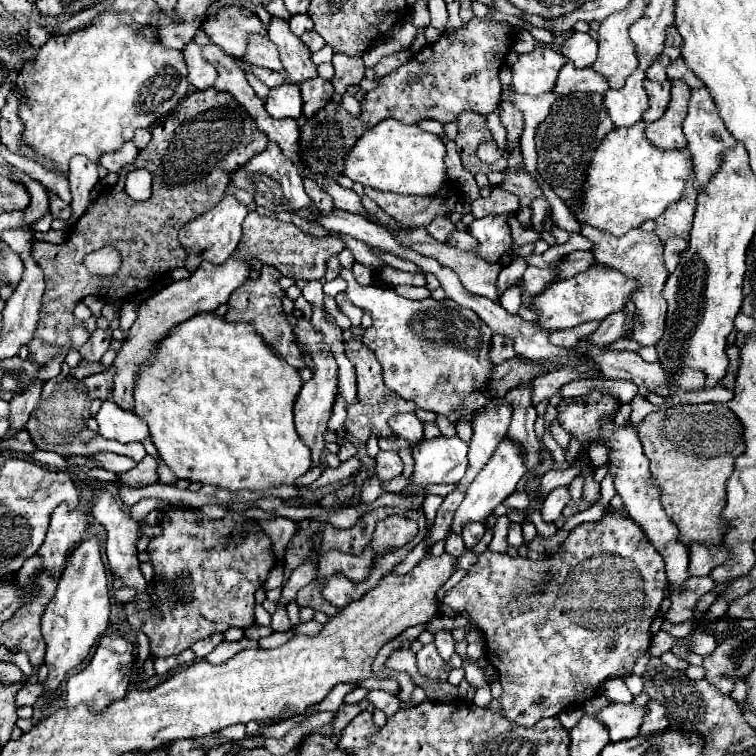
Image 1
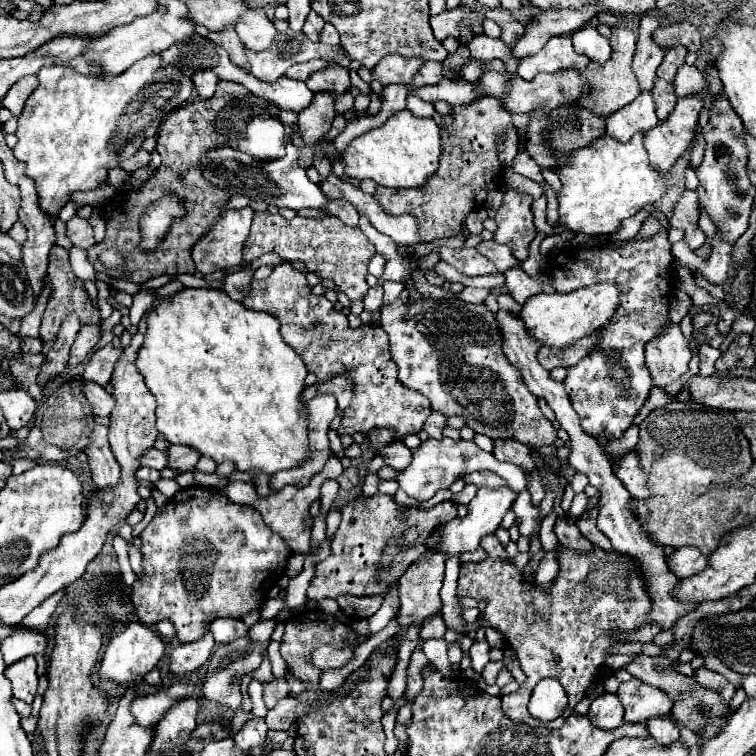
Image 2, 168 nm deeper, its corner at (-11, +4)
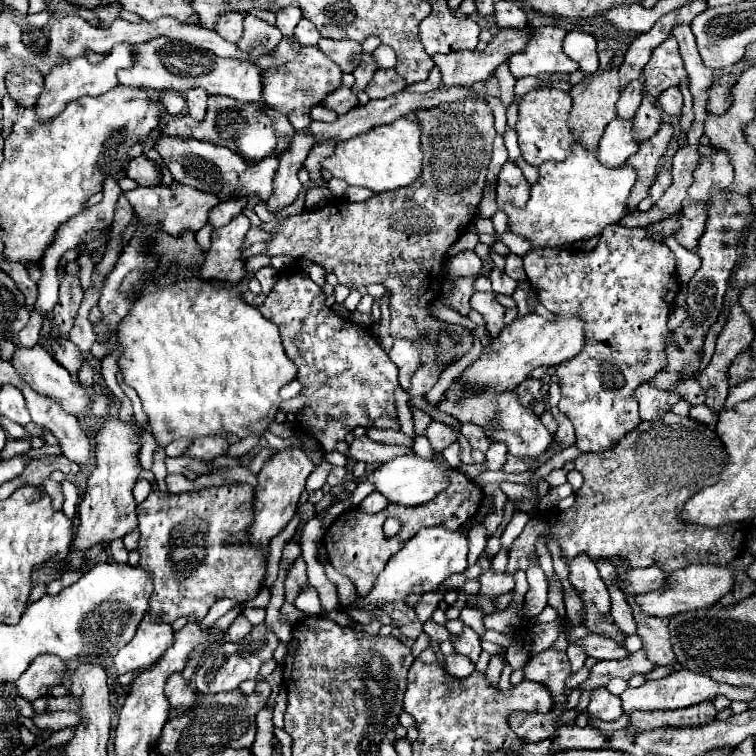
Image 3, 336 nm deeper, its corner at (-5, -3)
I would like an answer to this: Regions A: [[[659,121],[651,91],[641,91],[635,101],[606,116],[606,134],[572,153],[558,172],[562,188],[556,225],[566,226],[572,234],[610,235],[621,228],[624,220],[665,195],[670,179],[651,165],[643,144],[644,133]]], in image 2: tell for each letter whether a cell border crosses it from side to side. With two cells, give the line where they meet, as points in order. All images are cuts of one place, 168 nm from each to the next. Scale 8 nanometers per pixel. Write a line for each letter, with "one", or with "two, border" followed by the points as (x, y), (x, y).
A: two, border (643, 133), (636, 132), (627, 141), (620, 141), (608, 133), (606, 134)

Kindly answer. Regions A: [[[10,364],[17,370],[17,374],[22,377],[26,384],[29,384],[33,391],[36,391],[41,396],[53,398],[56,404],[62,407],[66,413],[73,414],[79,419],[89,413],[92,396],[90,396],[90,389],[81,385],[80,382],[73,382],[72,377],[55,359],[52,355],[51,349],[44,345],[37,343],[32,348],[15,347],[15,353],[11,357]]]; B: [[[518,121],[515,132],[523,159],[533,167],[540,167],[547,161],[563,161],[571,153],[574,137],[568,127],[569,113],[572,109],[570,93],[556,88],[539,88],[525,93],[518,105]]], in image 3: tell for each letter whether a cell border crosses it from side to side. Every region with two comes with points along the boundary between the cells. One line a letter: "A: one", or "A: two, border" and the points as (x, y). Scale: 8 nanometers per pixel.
A: one
B: one

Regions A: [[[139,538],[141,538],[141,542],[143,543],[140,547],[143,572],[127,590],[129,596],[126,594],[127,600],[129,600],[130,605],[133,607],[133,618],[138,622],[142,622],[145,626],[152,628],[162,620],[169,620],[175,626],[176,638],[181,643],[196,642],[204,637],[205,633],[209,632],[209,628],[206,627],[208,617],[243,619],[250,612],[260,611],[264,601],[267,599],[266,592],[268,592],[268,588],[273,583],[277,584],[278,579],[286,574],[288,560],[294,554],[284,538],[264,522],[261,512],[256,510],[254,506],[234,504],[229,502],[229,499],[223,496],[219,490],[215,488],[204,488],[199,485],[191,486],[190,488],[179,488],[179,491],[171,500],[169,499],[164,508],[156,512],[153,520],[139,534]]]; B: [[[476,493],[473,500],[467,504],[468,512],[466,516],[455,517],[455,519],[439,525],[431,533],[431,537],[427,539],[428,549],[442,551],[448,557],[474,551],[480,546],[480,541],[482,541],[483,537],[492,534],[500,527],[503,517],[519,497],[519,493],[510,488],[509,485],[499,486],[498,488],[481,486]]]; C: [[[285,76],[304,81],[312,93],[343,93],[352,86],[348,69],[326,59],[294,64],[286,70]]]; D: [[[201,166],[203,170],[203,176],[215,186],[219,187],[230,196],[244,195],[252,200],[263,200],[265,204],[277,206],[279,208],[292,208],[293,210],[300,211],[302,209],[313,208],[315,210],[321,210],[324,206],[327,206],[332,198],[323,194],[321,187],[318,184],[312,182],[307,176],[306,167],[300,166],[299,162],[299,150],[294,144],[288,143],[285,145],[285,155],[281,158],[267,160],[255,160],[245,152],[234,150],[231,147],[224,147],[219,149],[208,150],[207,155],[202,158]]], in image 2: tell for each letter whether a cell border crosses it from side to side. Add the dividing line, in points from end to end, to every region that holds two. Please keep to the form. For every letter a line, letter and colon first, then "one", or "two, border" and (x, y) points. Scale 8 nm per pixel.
A: one
B: one
C: two, border (329, 62), (324, 68), (314, 71), (304, 81)
D: one

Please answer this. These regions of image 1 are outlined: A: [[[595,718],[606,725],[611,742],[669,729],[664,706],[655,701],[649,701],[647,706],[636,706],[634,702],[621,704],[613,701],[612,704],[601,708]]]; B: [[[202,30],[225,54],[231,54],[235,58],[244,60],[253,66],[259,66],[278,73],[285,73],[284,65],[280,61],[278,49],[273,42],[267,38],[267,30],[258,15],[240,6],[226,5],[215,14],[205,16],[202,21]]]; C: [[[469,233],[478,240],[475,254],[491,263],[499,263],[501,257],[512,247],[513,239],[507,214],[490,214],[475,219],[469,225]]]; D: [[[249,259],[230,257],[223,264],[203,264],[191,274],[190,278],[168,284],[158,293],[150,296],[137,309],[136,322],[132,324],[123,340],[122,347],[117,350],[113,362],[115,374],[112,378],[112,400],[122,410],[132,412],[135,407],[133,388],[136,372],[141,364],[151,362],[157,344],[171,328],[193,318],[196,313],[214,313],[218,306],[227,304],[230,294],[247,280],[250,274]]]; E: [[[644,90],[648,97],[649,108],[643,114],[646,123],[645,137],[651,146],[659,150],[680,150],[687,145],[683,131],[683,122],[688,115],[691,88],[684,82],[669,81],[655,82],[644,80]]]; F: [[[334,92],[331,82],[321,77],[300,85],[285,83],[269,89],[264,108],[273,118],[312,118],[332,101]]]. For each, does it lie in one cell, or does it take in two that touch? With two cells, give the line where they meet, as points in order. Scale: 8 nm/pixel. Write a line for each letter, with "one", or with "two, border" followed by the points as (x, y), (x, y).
A: two, border (647, 706), (646, 713), (638, 728), (639, 734)
B: two, border (266, 37), (259, 33), (253, 33), (247, 39), (246, 49), (240, 56), (241, 58)
C: one
D: one
E: two, border (671, 81), (670, 96), (665, 111), (657, 119), (646, 123)
F: two, border (299, 85), (302, 101), (303, 117)

